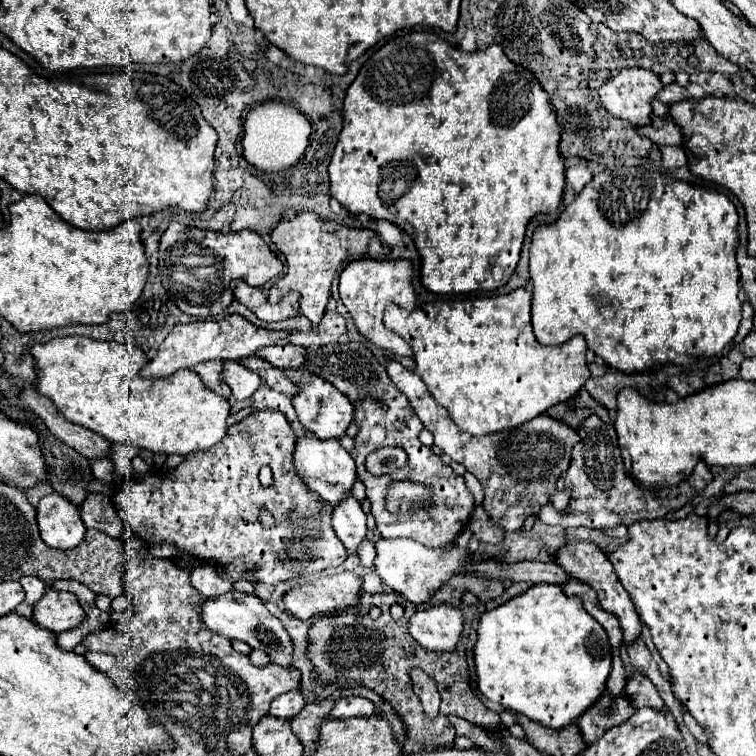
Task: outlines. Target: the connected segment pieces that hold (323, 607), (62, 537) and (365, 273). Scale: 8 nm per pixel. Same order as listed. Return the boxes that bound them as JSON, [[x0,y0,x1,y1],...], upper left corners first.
[[284,572,362,620],[38,492,86,550],[340,260,416,356]]

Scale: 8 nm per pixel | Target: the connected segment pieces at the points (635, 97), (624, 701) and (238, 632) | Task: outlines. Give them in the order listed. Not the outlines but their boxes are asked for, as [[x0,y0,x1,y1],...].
[[598,68,662,126],[578,694,634,742],[202,592,294,670]]

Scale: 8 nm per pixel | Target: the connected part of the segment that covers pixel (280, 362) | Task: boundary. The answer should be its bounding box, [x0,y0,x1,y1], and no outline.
[256,344,304,370]

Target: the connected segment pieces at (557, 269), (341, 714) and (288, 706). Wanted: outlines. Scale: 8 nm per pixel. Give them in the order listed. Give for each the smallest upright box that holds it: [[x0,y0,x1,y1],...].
[[530,166,742,374],[332,696,374,718],[270,690,306,718]]

